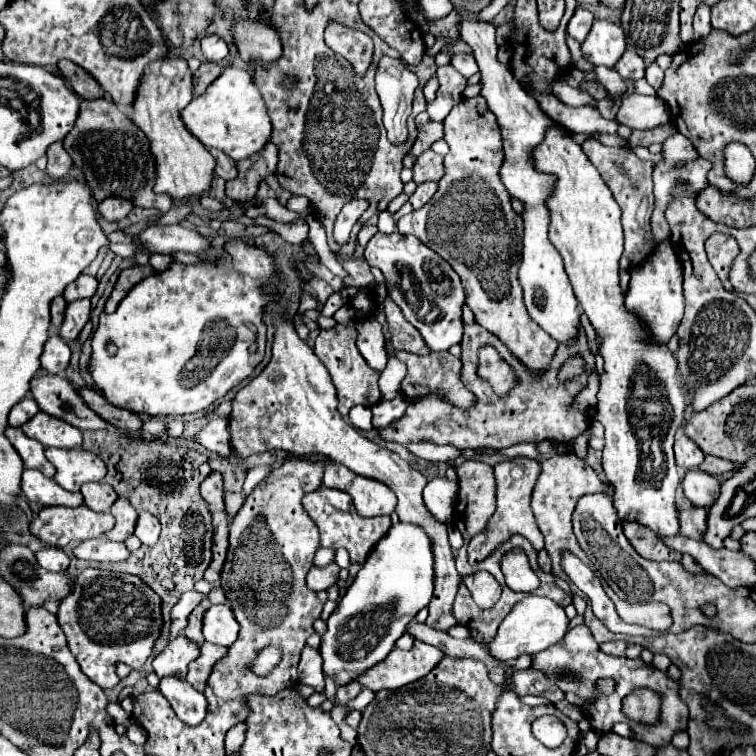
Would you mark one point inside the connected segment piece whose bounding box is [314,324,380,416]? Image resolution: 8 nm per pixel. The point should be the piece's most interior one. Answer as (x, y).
(356, 382)

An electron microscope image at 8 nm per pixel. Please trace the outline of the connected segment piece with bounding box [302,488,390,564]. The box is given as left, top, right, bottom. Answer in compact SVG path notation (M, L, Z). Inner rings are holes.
M320 488L312 494L306 494L302 499L302 506L320 530L320 546L346 548L350 552L352 564L364 564L366 556L374 548L374 544L390 530L390 524L384 522L384 516L376 516L376 518L358 516L358 512L352 504L352 498L342 490Z

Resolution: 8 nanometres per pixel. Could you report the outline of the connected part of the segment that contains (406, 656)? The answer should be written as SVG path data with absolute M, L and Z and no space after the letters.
M416 640L410 650L394 648L382 662L378 662L378 666L372 666L372 670L360 674L358 682L372 692L402 688L424 678L442 660L442 656L444 654L438 648Z

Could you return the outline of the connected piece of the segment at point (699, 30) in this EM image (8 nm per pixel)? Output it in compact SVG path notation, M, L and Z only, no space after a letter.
M698 4L698 12L694 16L694 40L704 40L711 31L711 7L708 4Z

